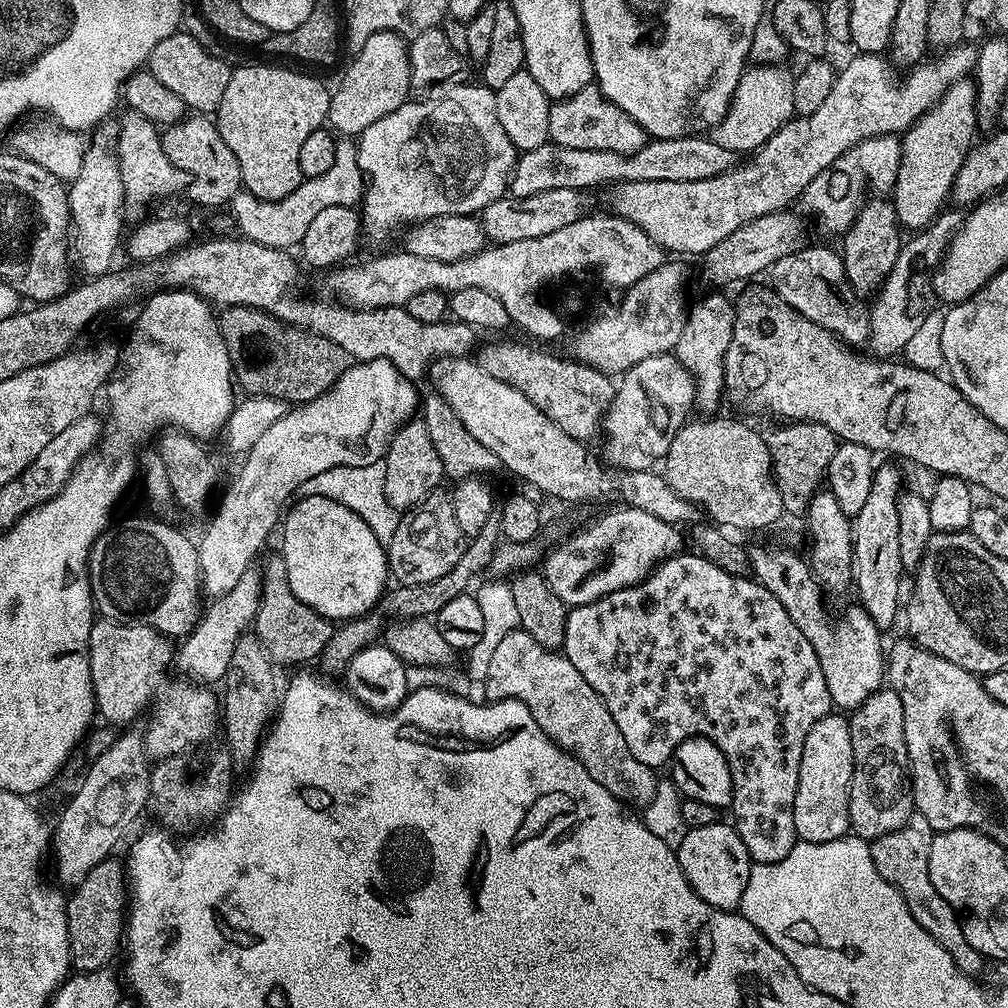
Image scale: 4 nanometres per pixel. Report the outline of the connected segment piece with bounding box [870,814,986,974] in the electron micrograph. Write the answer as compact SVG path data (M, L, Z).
M914 814L898 830L882 834L877 840L871 841L874 866L881 878L902 894L918 926L922 926L922 930L926 930L926 934L930 934L930 938L934 938L934 942L938 942L938 946L942 946L942 950L946 950L946 954L954 958L954 962L963 972L976 974L976 971L986 964L985 957L980 956L978 950L970 946L970 942L966 942L955 910L950 906L950 902L946 902L946 898L942 898L942 894L938 894L938 890L934 890L934 882L930 882L928 855L933 835L927 818Z

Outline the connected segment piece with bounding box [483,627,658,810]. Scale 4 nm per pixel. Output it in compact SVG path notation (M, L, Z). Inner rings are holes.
M516 627L495 647L483 680L484 692L488 695L485 697L489 701L522 702L549 738L562 750L576 756L578 762L590 770L592 777L602 782L602 786L618 797L621 804L642 810L650 798L654 798L657 773L630 754L630 746L626 746L626 738L622 738L618 722L614 722L594 686L574 670L563 651L547 649L521 627Z

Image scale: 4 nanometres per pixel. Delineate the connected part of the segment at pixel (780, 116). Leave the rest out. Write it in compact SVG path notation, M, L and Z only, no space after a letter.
M780 64L749 67L734 90L728 113L711 129L710 139L731 152L751 154L793 119L793 108L794 76L791 71L788 73Z

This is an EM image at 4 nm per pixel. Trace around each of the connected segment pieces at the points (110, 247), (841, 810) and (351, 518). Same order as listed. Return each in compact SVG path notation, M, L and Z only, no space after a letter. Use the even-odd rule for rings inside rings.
M104 122L91 133L87 145L80 175L67 185L68 205L72 215L71 231L76 236L76 248L80 251L80 264L89 277L104 275L113 267L112 255L116 252L116 243L121 243L124 228L124 216L120 213L120 204L125 203L124 187L120 181L120 167L114 151L114 128Z
M829 714L810 726L806 746L802 746L802 762L798 766L798 790L794 794L794 830L806 842L830 842L849 835L848 809L852 802L854 746L850 746L850 730L845 717Z
M305 496L295 503L287 509L282 520L282 555L290 578L290 590L294 590L296 597L306 602L306 606L333 622L345 622L371 613L377 607L375 604L379 602L380 595L385 595L384 587L390 581L386 545L378 539L374 530L370 530L370 526L366 526L366 522L362 522L362 518L358 518L358 514L354 514L354 510L342 506L342 502L334 502L325 496Z

